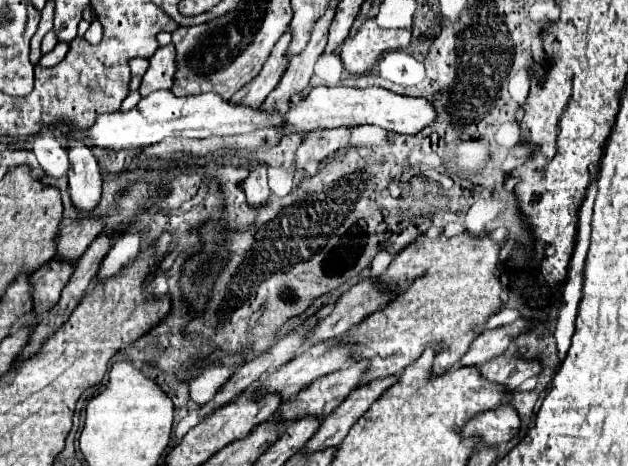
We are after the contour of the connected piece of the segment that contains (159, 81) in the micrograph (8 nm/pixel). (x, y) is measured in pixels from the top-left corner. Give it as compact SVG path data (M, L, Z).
M173 44L159 46L157 52L149 58L149 70L141 82L141 96L149 96L155 90L169 90L173 86L175 74L175 48Z

